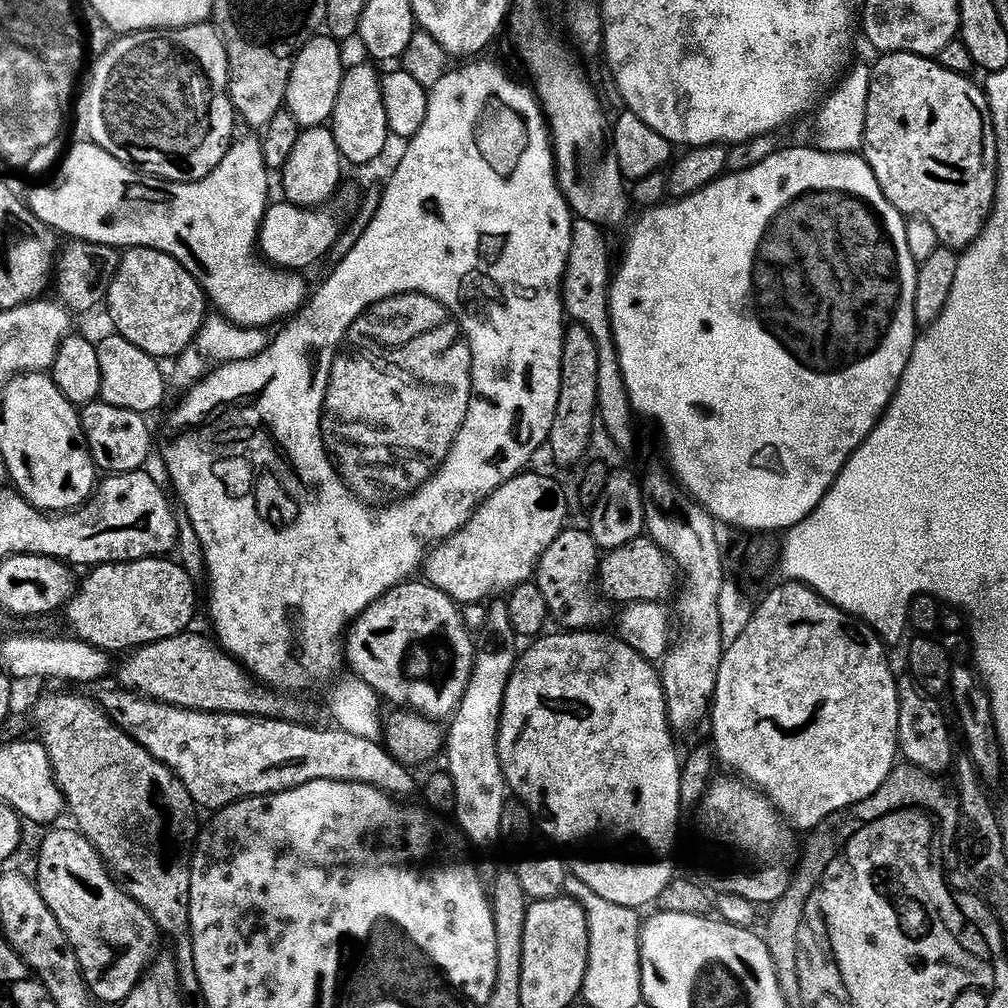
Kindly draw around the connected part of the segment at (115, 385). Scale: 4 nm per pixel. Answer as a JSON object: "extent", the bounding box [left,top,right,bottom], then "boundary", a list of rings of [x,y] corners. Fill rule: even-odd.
{"extent":[96,334,166,414],"boundary":[[[119,334],[106,336],[96,344],[100,374],[99,399],[101,403],[116,409],[128,409],[137,414],[145,414],[161,406],[166,394],[164,376],[158,366],[159,361]]]}

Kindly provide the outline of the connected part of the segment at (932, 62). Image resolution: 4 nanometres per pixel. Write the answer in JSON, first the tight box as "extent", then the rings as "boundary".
{"extent":[862,53,996,250],"boundary":[[[887,53],[879,57],[881,59],[871,69],[872,81],[869,86],[868,109],[865,114],[865,132],[862,155],[868,161],[874,178],[878,178],[878,186],[886,194],[886,198],[897,210],[912,216],[924,216],[926,223],[932,227],[932,232],[937,236],[939,243],[945,248],[953,250],[967,249],[980,237],[988,217],[992,211],[992,205],[996,203],[996,138],[992,132],[992,125],[982,105],[985,103],[985,93],[975,88],[964,76],[943,68],[935,59],[916,56],[914,53]]]}

